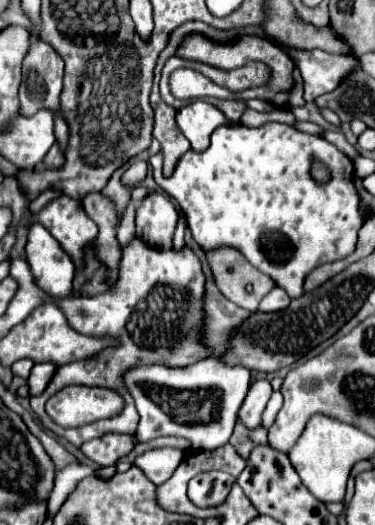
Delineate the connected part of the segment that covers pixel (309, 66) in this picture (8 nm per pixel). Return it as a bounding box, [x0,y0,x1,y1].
[278,44,356,102]

